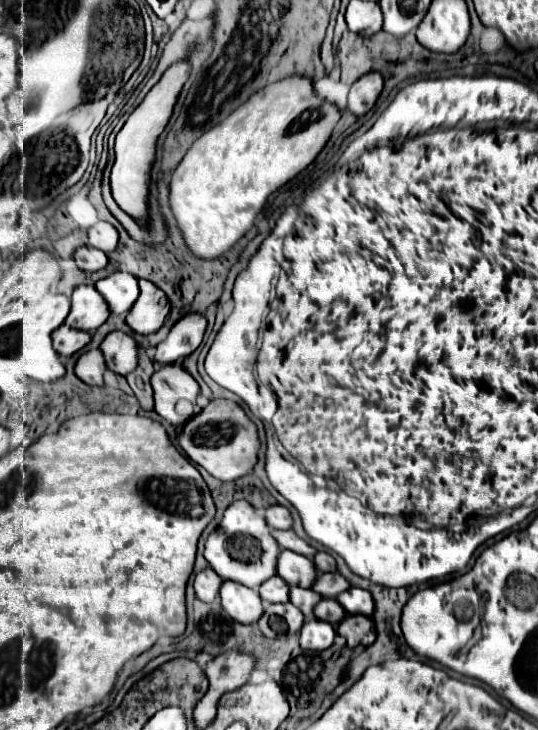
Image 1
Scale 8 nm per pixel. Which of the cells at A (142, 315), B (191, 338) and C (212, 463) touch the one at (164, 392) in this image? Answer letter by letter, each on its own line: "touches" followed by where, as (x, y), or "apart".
A: apart
B: touches (171, 363)
C: touches (193, 416)

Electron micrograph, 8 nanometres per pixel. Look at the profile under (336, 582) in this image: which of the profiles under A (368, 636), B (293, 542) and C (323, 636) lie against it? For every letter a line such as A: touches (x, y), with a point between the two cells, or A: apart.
A: apart
B: apart
C: apart

